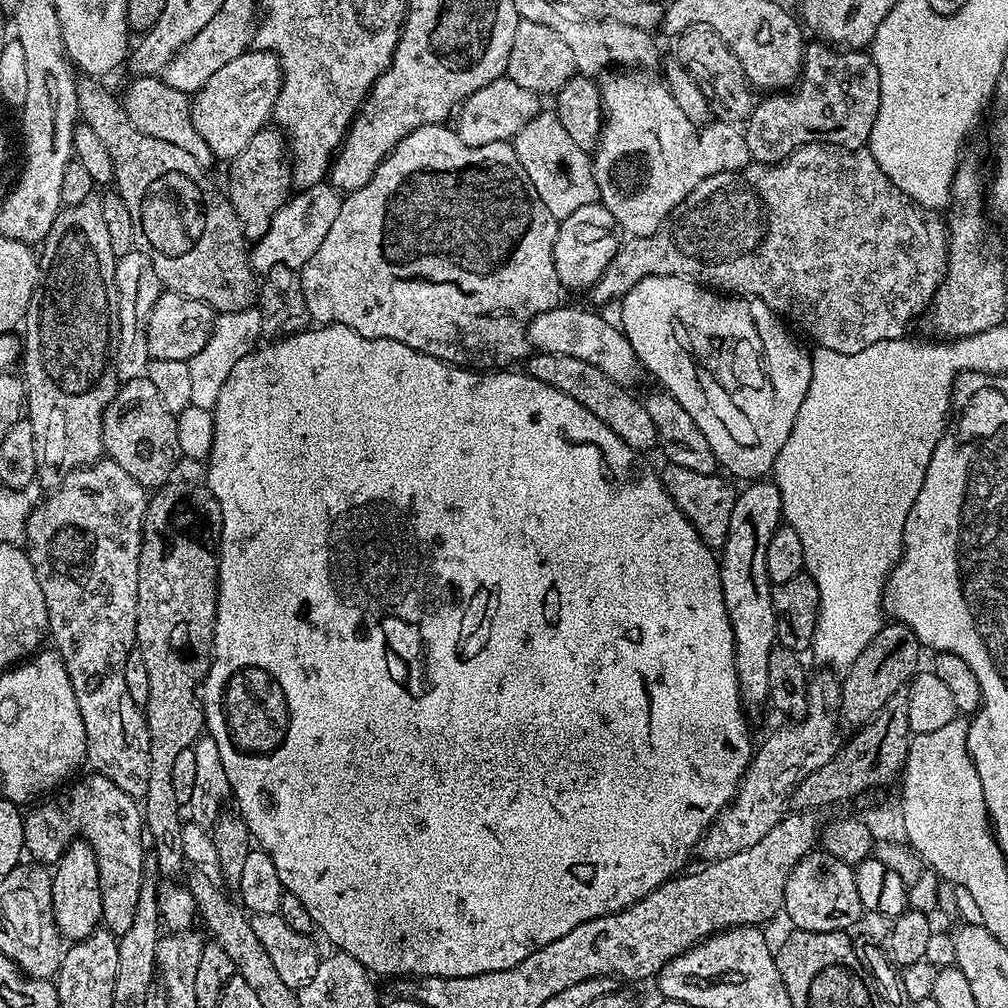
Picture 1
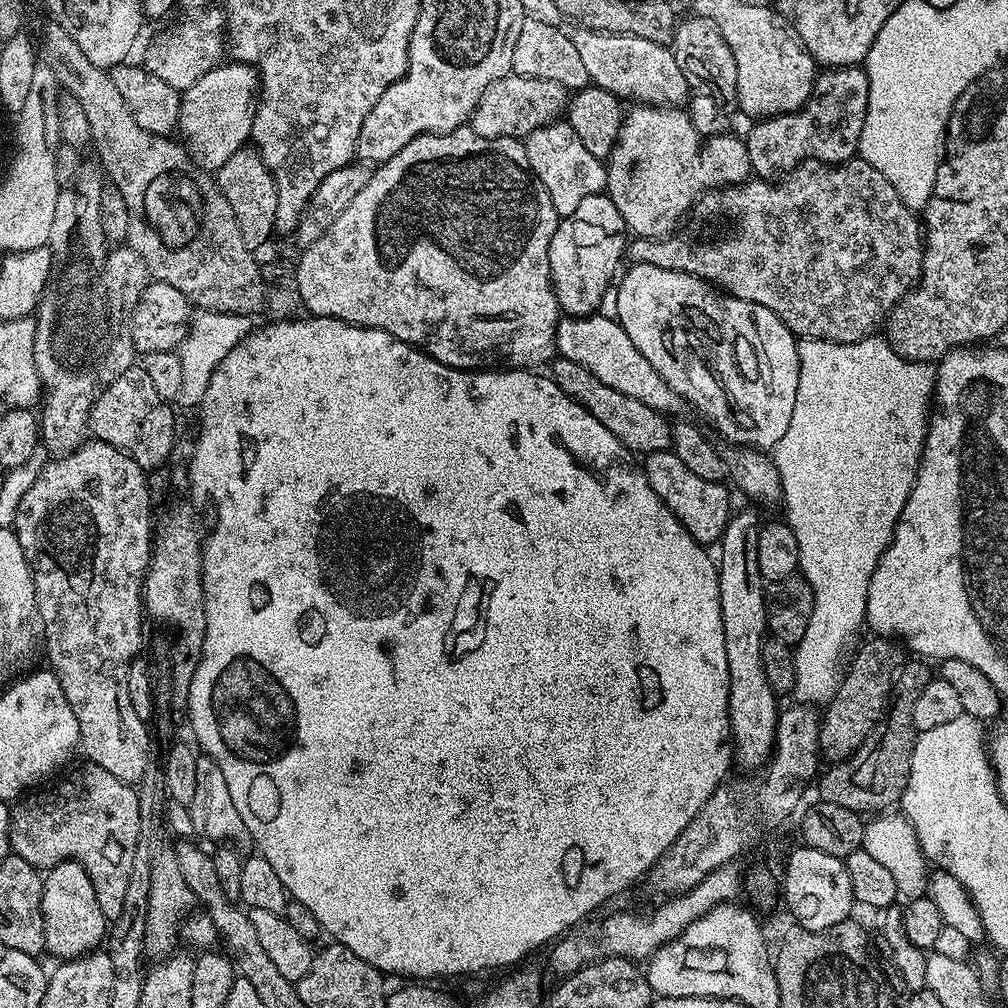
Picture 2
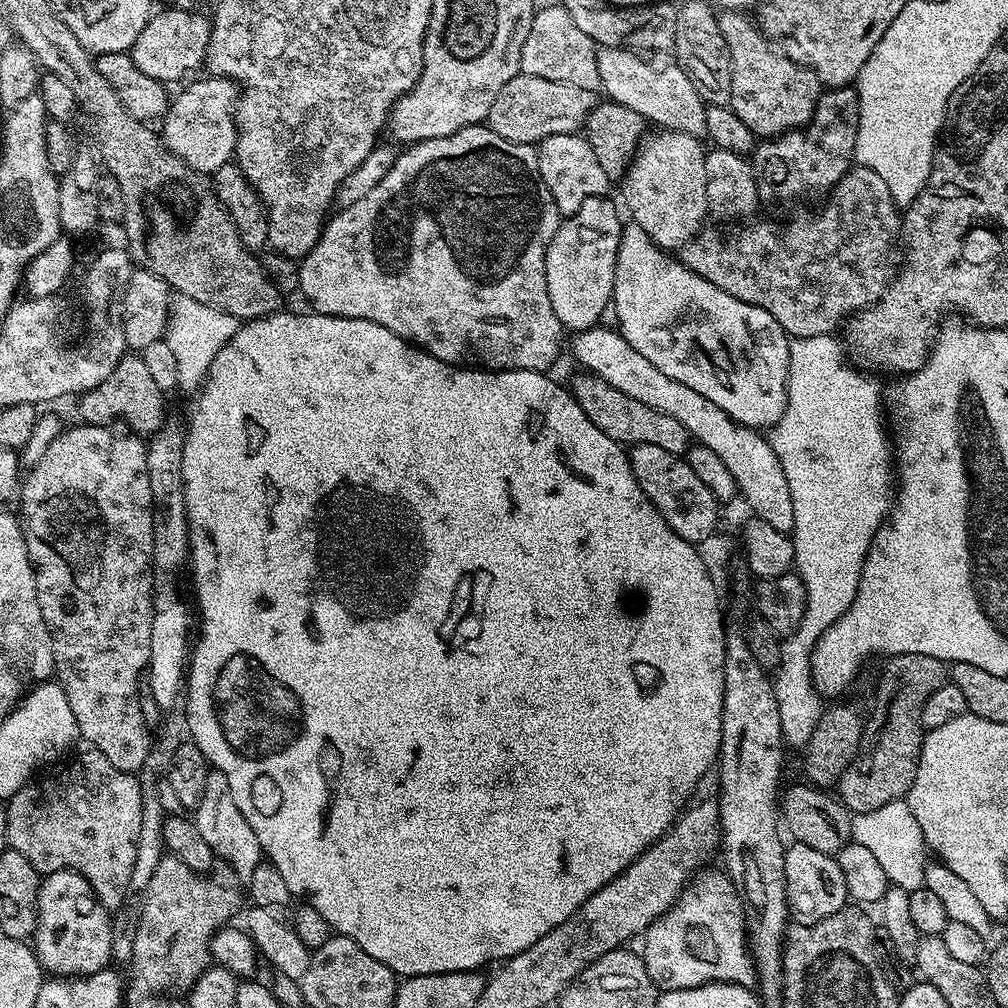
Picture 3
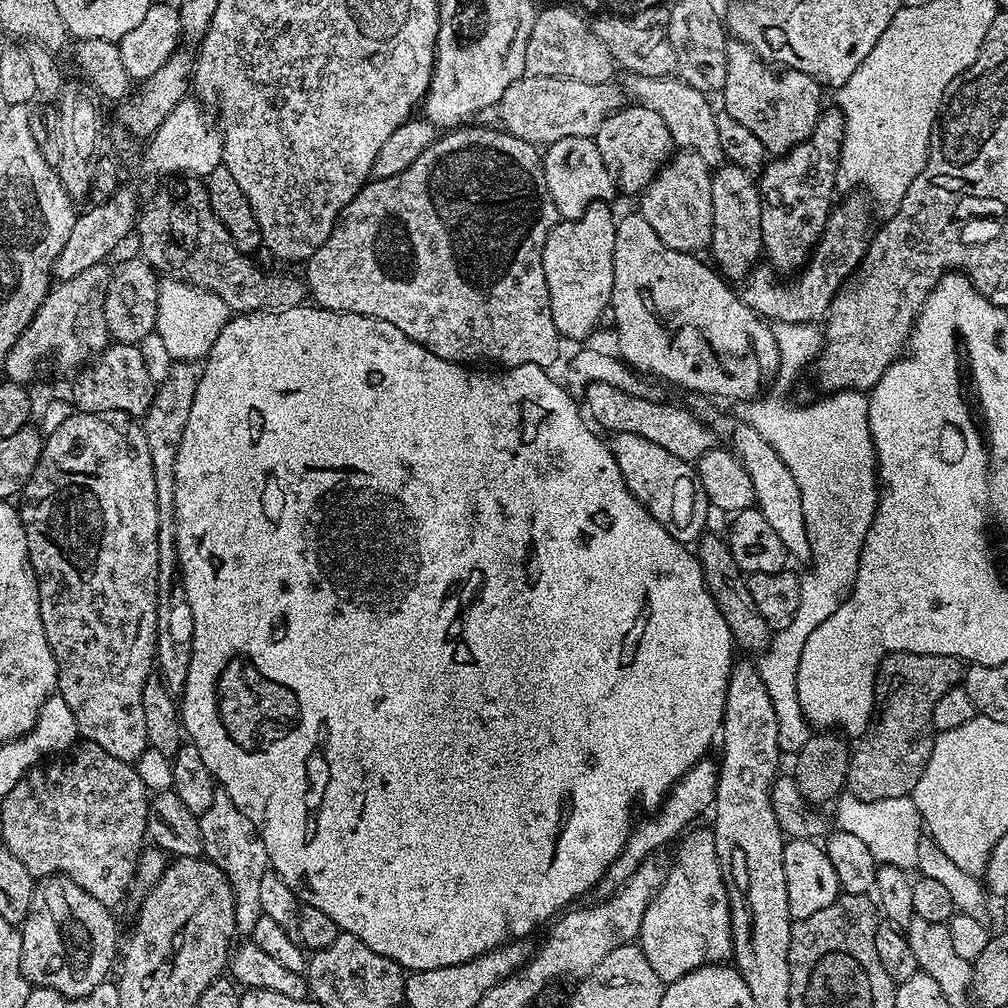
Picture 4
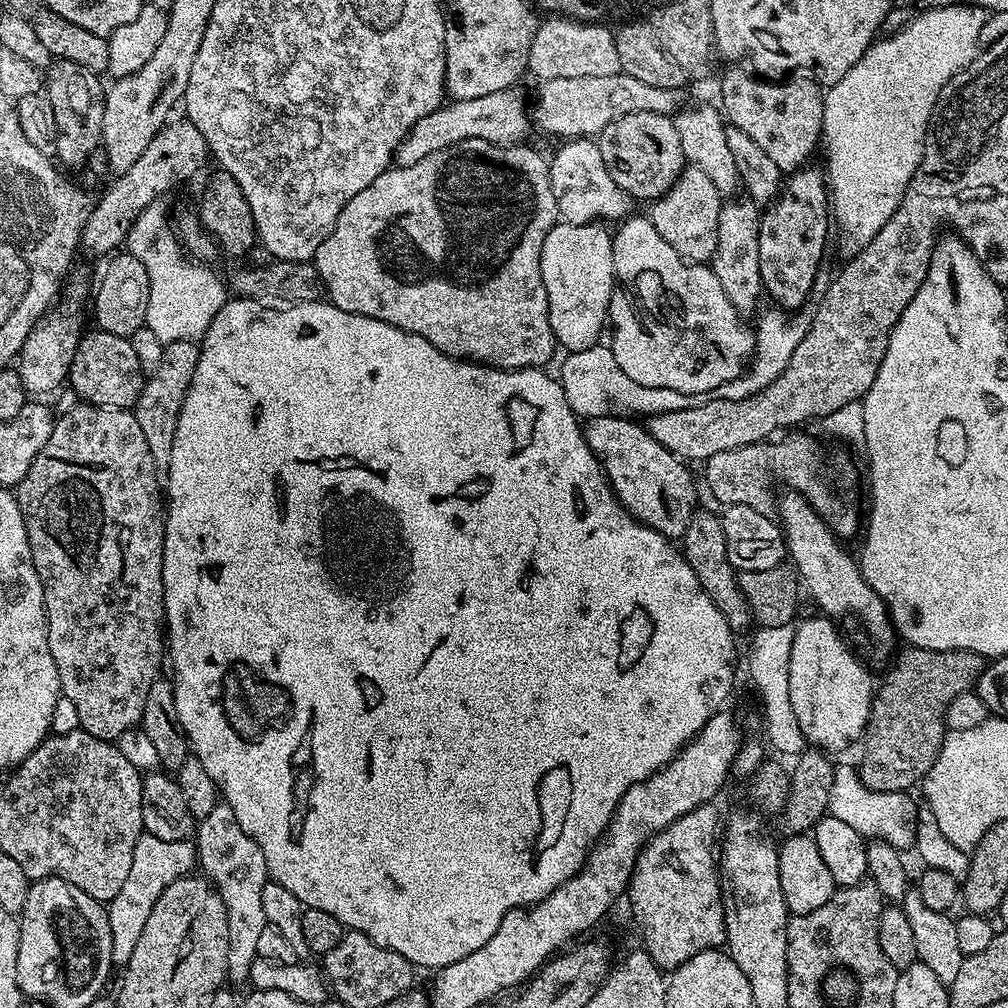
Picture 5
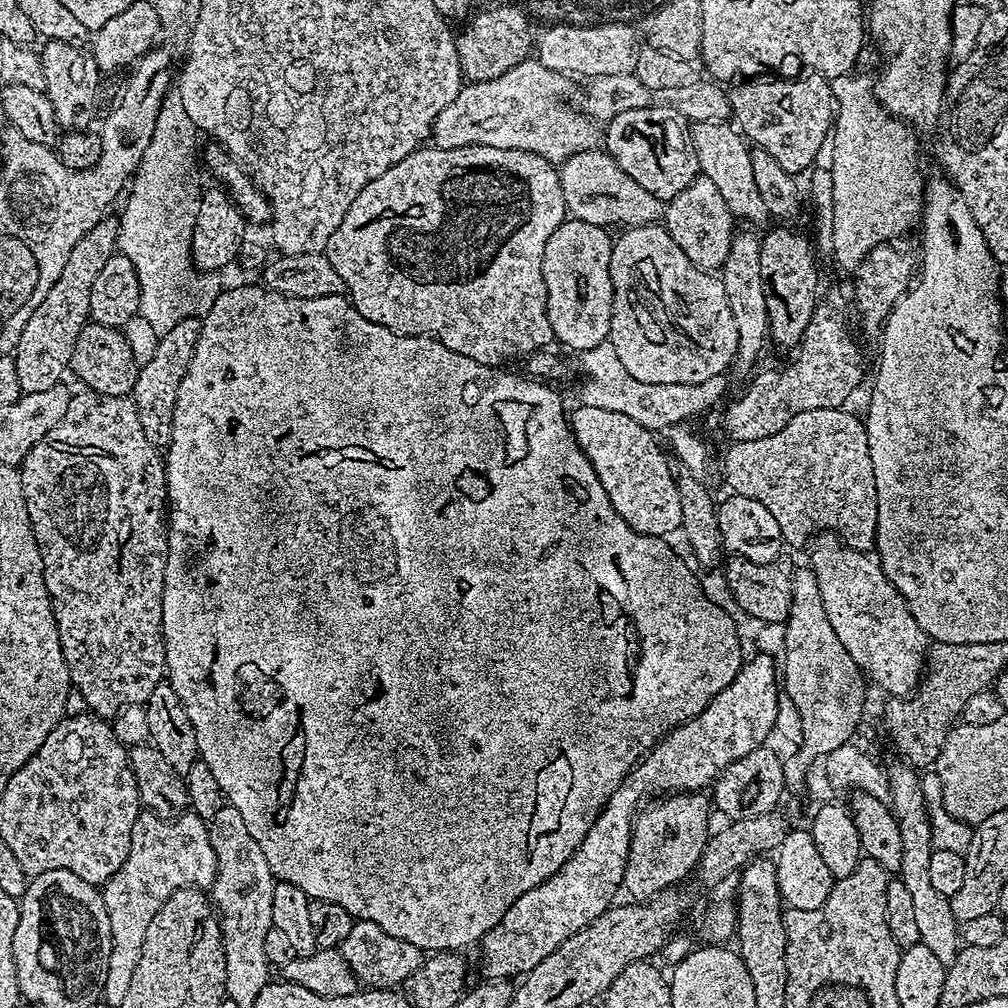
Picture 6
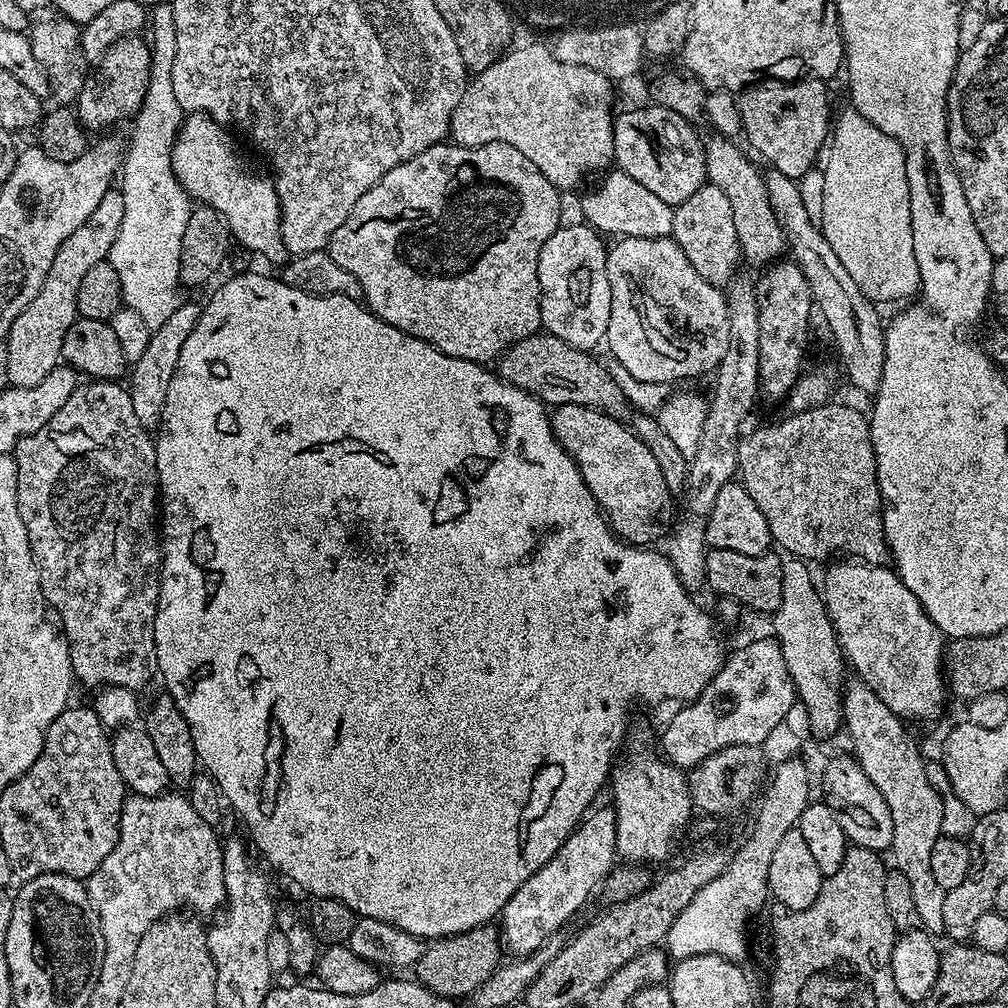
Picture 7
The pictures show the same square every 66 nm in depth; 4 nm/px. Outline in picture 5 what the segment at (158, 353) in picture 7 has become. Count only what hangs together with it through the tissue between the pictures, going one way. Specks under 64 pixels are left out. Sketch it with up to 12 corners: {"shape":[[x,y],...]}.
{"shape":[[195,340],[164,345],[134,411],[167,469],[180,404],[198,366]]}

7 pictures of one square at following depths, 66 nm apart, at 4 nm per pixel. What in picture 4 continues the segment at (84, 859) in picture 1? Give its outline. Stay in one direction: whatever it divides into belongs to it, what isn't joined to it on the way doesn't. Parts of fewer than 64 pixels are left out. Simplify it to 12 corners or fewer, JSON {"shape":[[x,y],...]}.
{"shape":[[65,876],[35,881],[29,985],[75,998],[109,979],[116,920]]}

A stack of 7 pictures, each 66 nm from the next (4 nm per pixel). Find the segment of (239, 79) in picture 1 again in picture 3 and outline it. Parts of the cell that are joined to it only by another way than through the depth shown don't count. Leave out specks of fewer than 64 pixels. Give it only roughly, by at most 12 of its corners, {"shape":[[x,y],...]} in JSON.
{"shape":[[185,83],[162,117],[164,145],[195,172],[236,154],[238,85]]}

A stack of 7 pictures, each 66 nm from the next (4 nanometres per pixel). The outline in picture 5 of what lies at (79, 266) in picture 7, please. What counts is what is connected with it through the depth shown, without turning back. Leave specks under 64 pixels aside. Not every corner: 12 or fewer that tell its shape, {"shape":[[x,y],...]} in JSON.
{"shape":[[67,281],[57,316],[41,319],[22,346],[25,393],[67,381],[82,335],[90,284]]}

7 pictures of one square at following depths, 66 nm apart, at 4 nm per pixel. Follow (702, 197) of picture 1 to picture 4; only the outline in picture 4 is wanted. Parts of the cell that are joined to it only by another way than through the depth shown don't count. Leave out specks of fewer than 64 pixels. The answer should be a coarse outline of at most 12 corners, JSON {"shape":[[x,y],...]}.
{"shape":[[864,194],[833,207],[787,284],[757,266],[738,295],[765,320],[812,326],[860,267],[874,235]]}

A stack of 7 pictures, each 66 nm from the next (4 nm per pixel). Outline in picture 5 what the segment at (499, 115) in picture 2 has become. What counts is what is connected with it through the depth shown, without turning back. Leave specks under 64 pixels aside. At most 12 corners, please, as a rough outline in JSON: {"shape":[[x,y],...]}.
{"shape":[[623,70],[539,86],[531,123],[596,138],[631,112],[675,114],[681,89]]}

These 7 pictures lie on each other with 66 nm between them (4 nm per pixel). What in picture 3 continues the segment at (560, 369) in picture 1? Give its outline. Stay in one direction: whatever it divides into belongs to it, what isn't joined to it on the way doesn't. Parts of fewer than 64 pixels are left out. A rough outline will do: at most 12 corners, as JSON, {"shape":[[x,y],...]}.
{"shape":[[576,370],[586,418],[625,446],[687,453],[686,426]]}

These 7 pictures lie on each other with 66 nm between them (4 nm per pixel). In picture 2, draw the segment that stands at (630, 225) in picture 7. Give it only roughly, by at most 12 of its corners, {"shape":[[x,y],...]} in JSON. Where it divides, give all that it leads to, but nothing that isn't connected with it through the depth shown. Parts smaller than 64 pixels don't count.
{"shape":[[566,122],[523,141],[557,217],[608,186],[605,161]]}

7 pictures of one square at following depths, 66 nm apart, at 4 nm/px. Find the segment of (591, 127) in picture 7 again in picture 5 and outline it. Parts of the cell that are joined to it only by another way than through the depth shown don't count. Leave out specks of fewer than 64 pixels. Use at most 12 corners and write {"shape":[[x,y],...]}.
{"shape":[[515,87],[435,108],[396,147],[401,168],[472,140],[507,146],[530,120]]}

